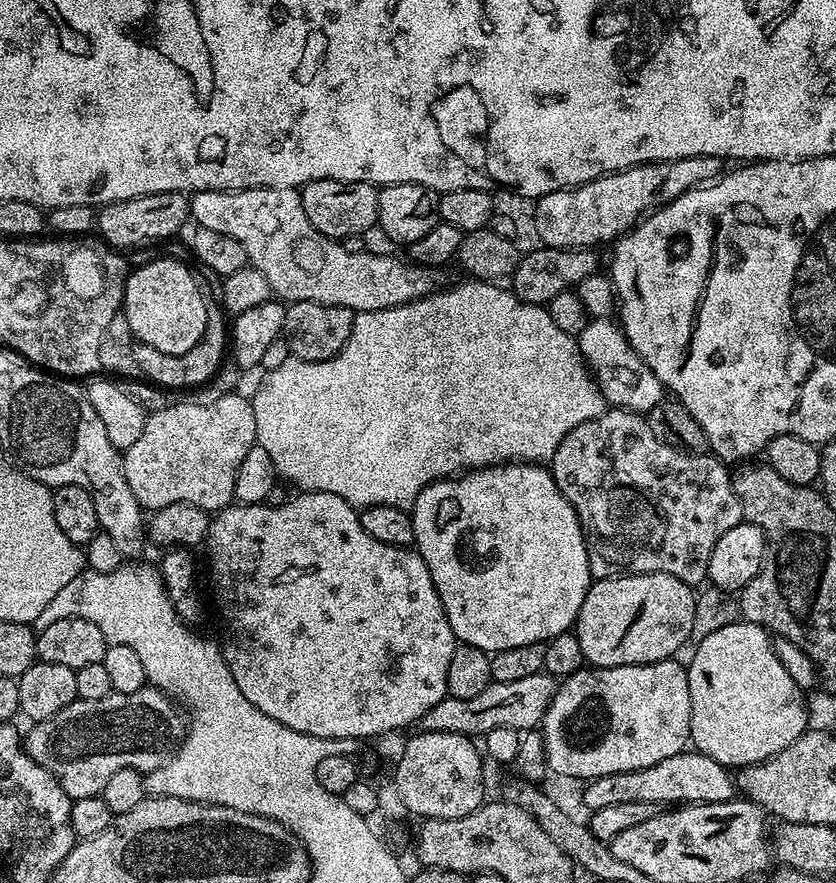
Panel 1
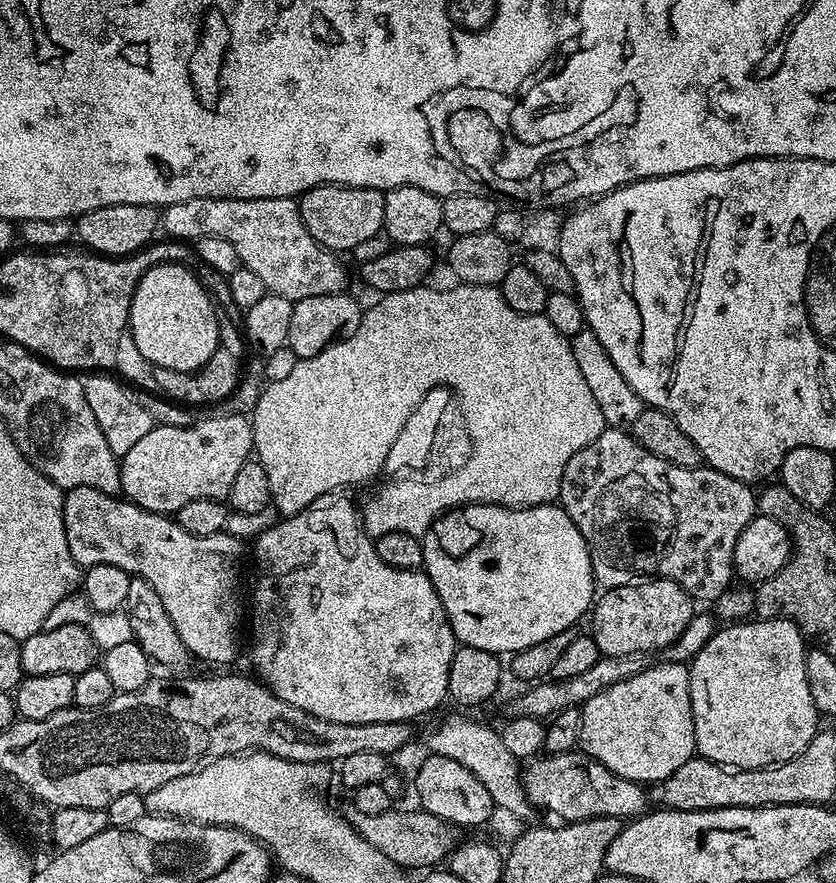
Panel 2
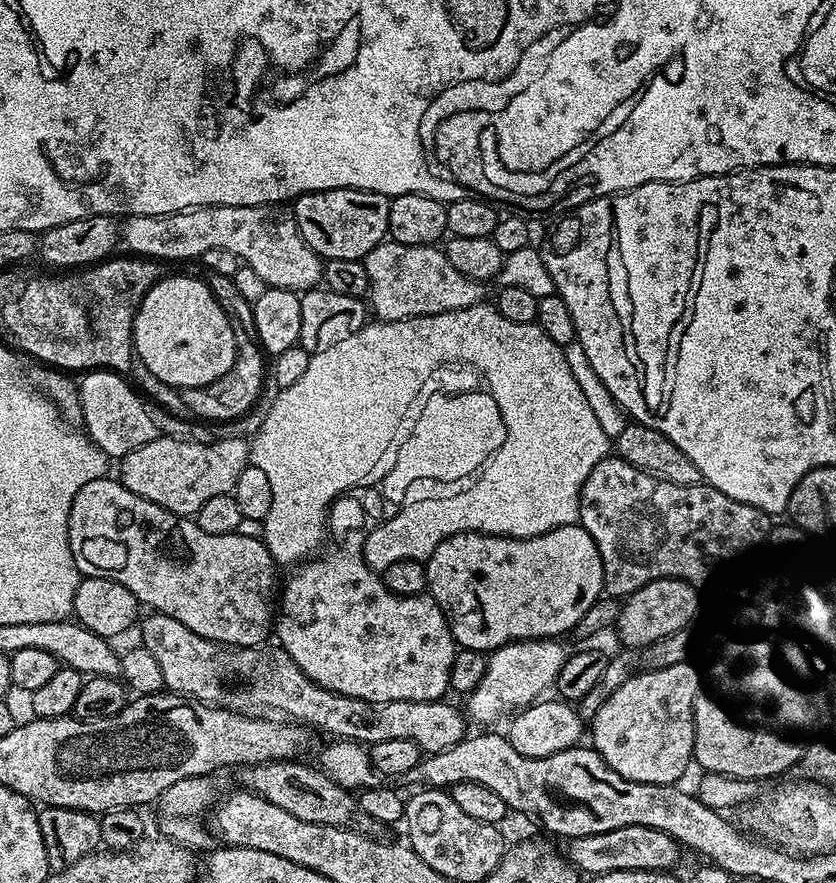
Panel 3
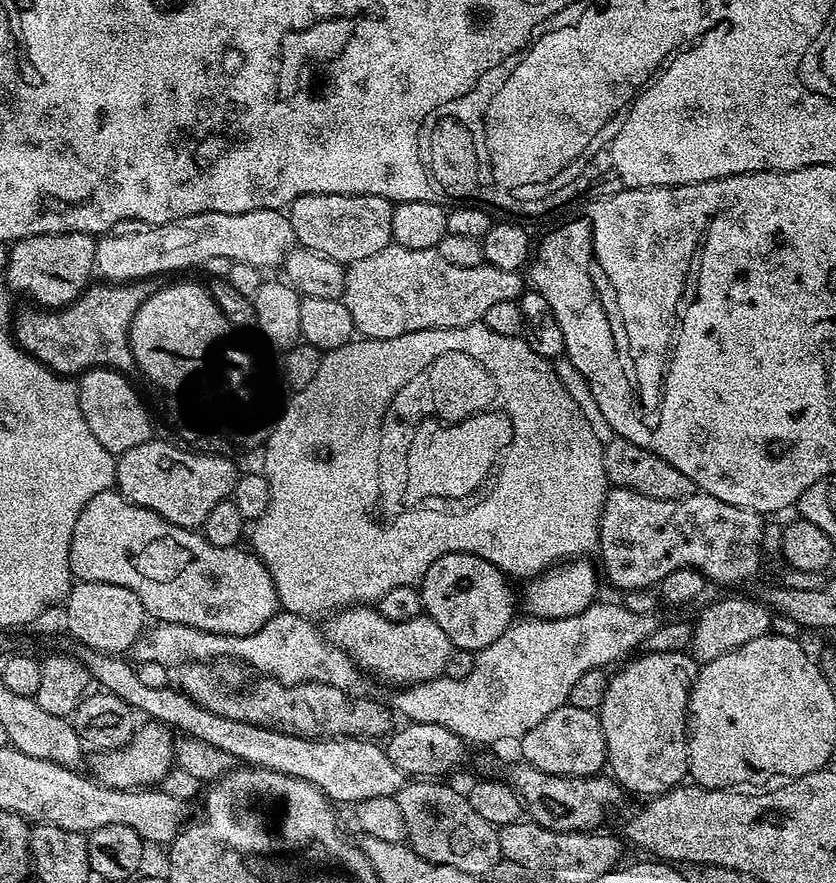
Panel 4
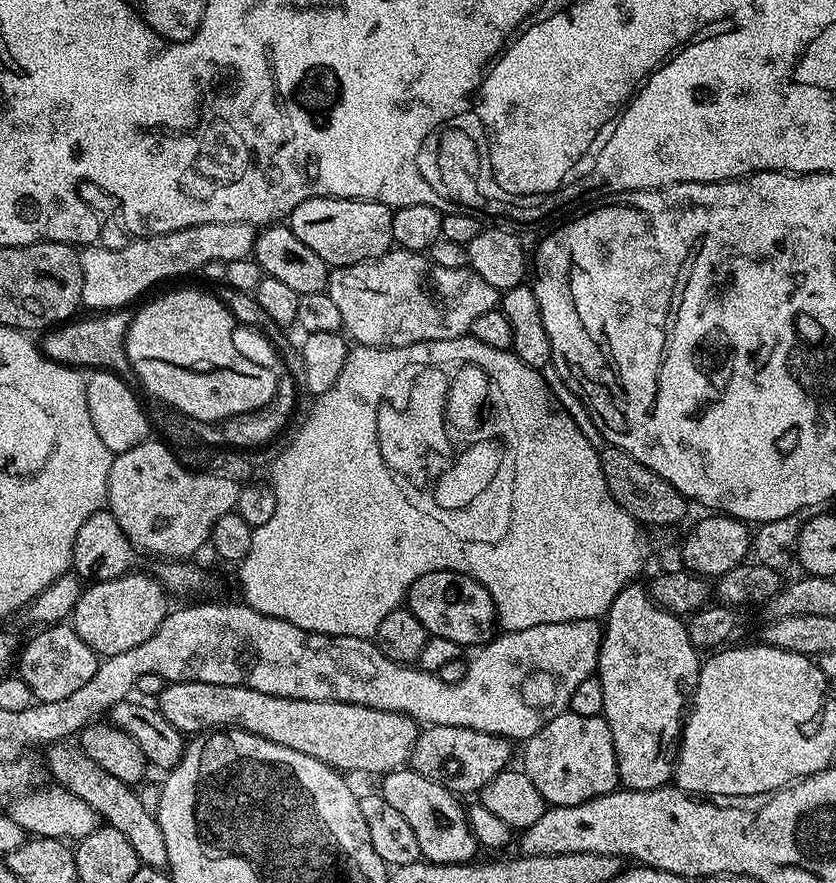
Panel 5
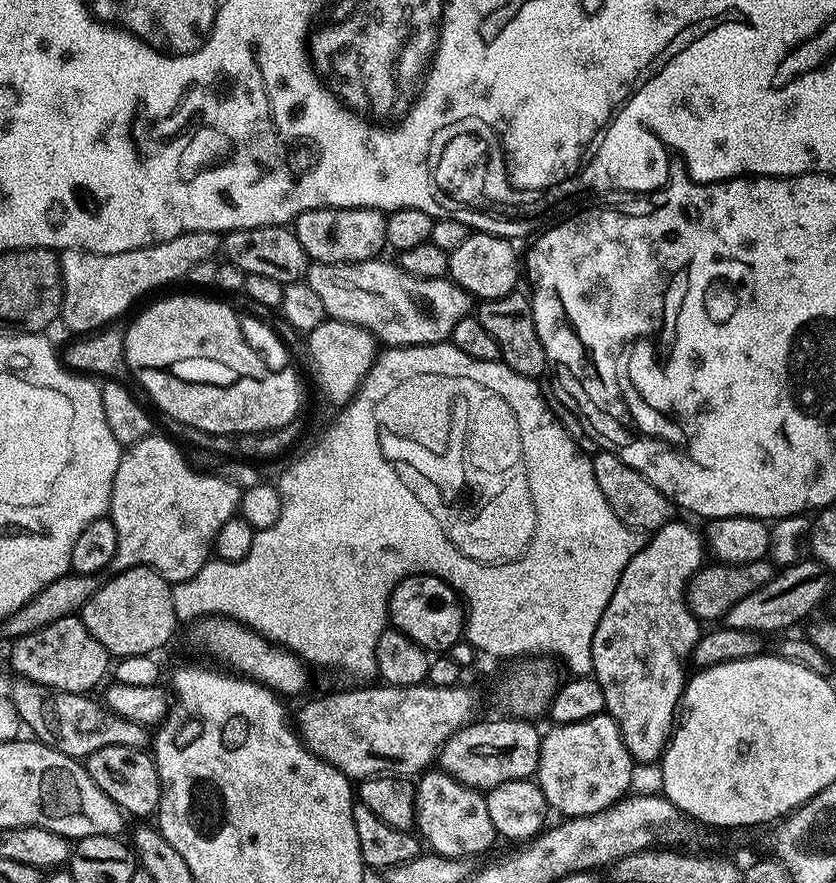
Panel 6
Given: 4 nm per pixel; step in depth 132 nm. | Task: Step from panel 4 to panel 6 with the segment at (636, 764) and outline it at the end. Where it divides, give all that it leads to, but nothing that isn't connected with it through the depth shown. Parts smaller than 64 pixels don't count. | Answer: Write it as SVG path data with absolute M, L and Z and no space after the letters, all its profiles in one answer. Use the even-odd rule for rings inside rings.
M679 522L662 526L647 537L644 547L630 558L630 566L622 570L618 590L614 590L614 598L610 598L610 606L606 606L602 622L598 622L598 630L594 630L592 670L602 686L607 715L620 728L624 745L633 761L640 763L641 760L644 764L651 760L659 761L674 731L686 683L683 660L691 657L692 647L702 635L701 621L688 609L686 585L705 560L706 544L701 533L699 536L690 525Z

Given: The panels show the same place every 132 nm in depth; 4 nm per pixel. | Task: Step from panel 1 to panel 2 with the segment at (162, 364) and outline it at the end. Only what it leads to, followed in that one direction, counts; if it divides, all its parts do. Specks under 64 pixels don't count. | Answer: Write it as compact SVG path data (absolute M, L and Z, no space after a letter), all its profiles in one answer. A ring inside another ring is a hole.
M226 314L221 315L220 341L214 350L214 354L210 354L210 362L203 364L193 372L154 367L156 392L175 403L185 406L193 406L192 404L220 404L227 396L229 399L235 393L236 387L240 385L240 381L245 375L244 348L246 349L246 340L238 327L237 321L235 324Z

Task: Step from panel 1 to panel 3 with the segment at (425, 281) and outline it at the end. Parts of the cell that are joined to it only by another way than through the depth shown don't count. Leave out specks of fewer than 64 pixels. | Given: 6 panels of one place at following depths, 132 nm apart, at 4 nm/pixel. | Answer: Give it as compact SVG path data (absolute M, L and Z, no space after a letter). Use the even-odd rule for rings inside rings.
M263 204L262 206L206 206L205 208L187 208L184 212L175 212L174 214L166 214L165 216L130 216L123 221L122 224L122 244L125 244L127 251L134 256L147 256L150 260L159 260L161 262L169 262L168 260L192 260L203 257L206 250L230 250L230 254L234 254L247 267L253 268L262 282L266 282L270 288L285 288L297 294L303 294L319 285L324 274L324 265L322 258L314 249L308 245L302 238L302 234L296 225L296 217L291 211L287 212L287 207L277 206L274 204Z

